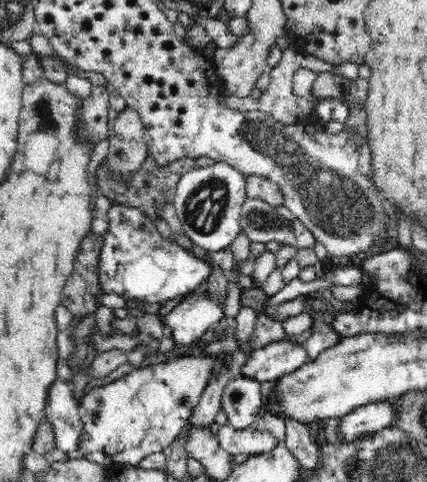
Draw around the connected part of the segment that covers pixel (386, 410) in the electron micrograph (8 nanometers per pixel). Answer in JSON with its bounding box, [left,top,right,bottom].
[340,400,395,443]

